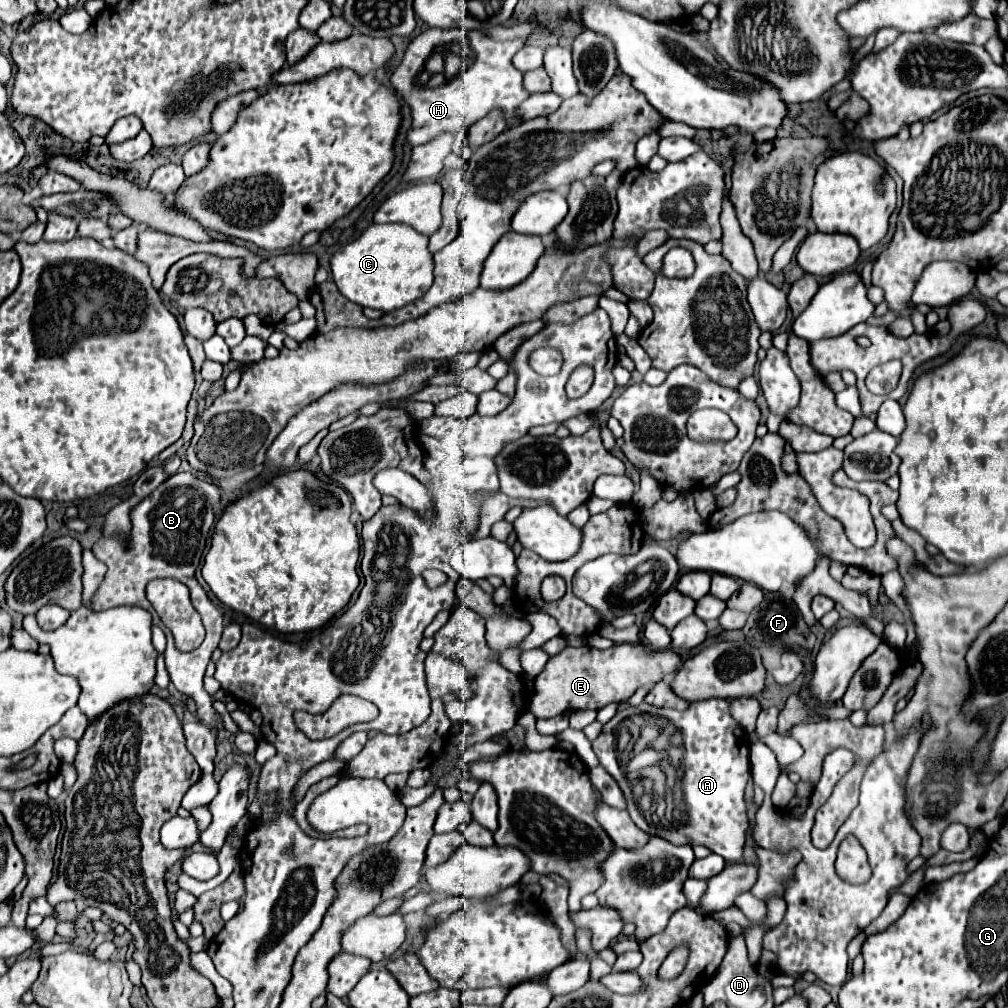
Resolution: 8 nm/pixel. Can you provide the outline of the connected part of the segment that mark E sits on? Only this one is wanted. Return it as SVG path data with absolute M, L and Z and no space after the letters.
M613 645L607 651L583 647L565 647L559 655L551 657L545 669L535 677L535 695L527 709L537 719L549 719L569 709L603 709L609 703L627 701L637 687L653 687L665 675L675 673L681 659L673 651L645 653L641 645Z

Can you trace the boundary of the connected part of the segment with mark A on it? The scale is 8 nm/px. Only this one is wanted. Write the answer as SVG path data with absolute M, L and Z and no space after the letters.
M703 699L703 701L691 703L685 711L641 703L639 707L621 705L621 711L623 713L619 715L623 715L623 719L631 713L649 713L657 717L667 717L669 721L673 721L675 727L679 727L683 735L685 755L681 759L681 771L685 775L685 795L683 795L685 823L673 823L669 827L647 823L647 827L643 829L671 843L705 845L713 853L725 857L725 861L741 863L745 835L749 829L745 801L743 801L745 785L749 781L749 773L747 773L749 737L739 727L739 723L735 723L735 719L731 717L729 701L727 699Z

